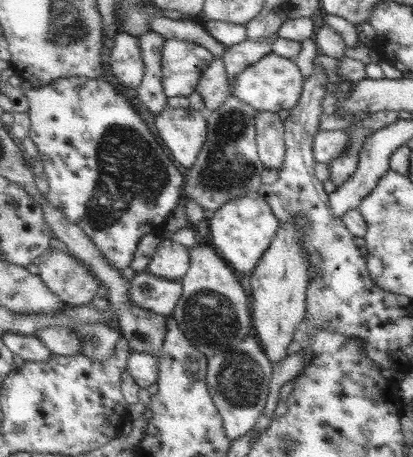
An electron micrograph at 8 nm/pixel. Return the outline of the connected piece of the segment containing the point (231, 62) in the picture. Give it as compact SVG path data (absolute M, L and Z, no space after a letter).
M273 34L264 40L250 40L247 38L243 43L226 48L226 52L221 57L228 70L228 78L231 81L229 93L235 96L234 91L236 75L246 67L257 63L262 57L272 53L272 43L278 38L278 34Z

